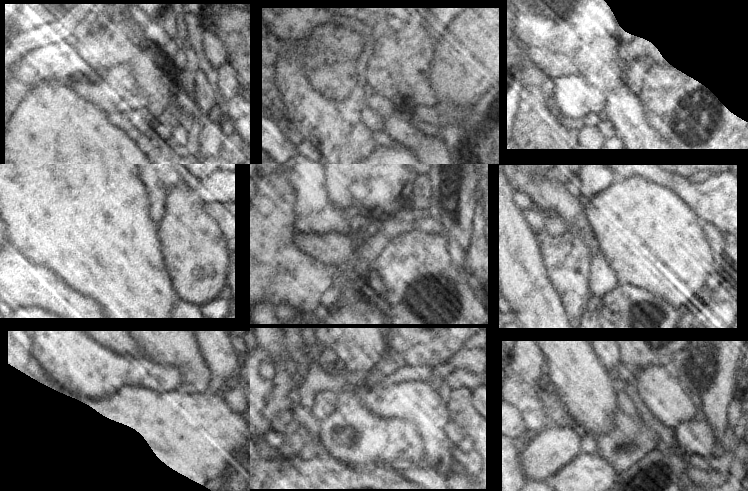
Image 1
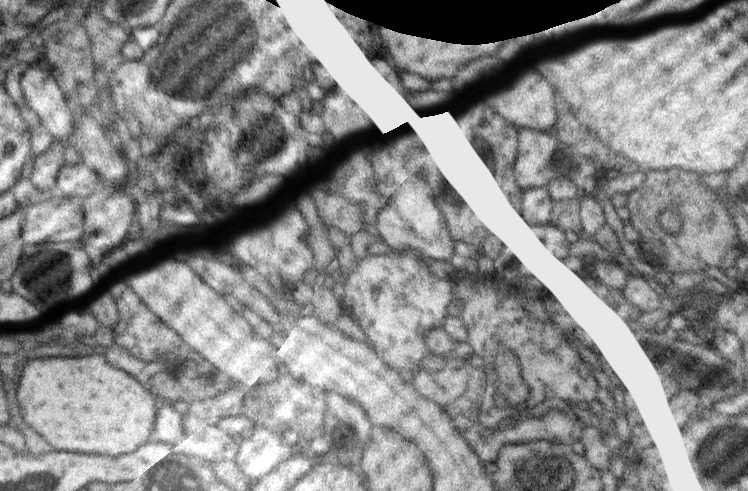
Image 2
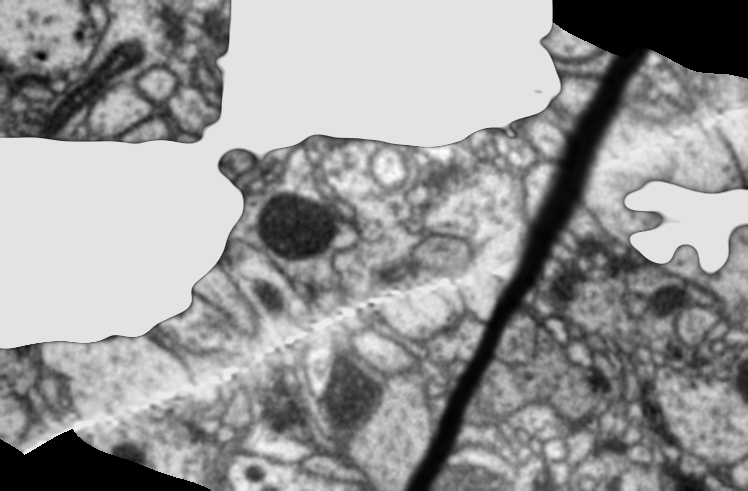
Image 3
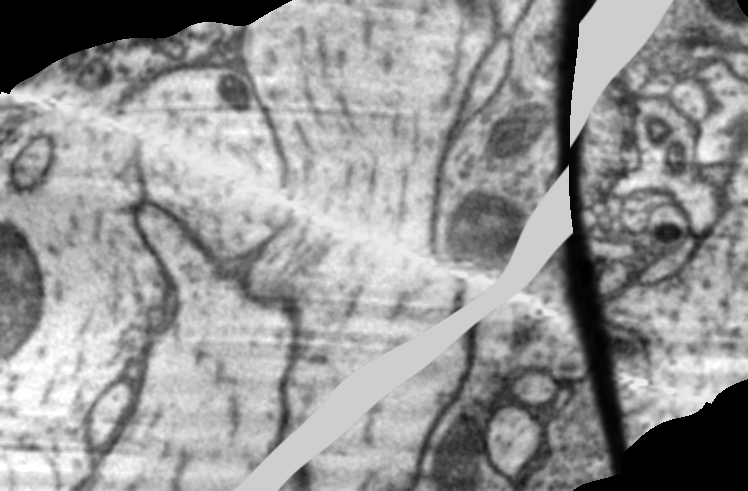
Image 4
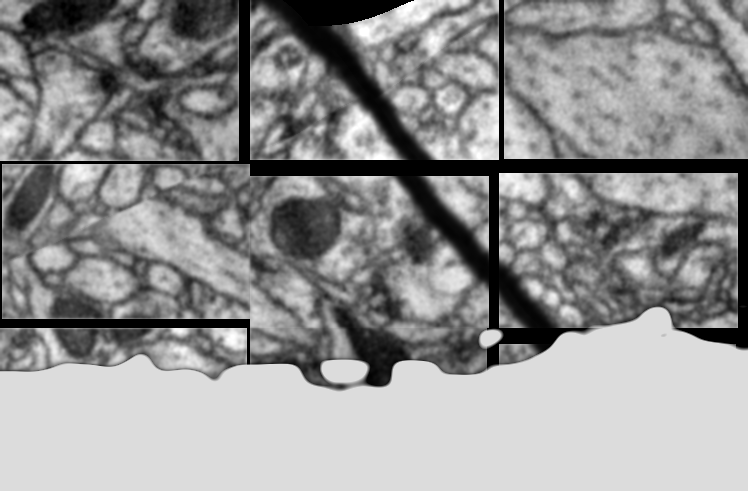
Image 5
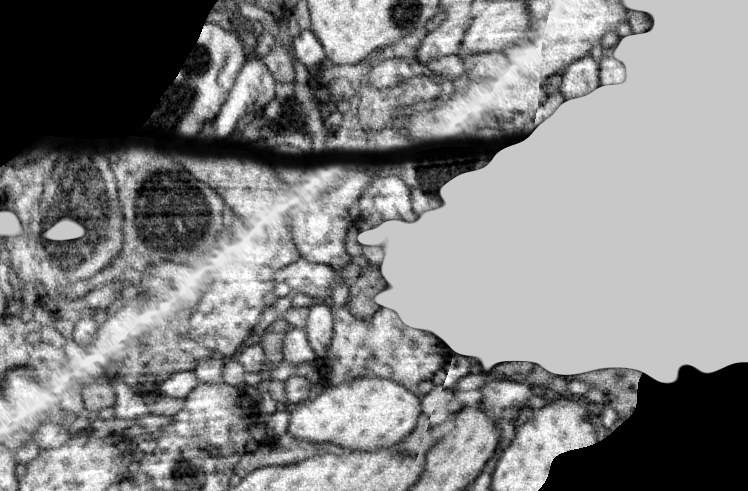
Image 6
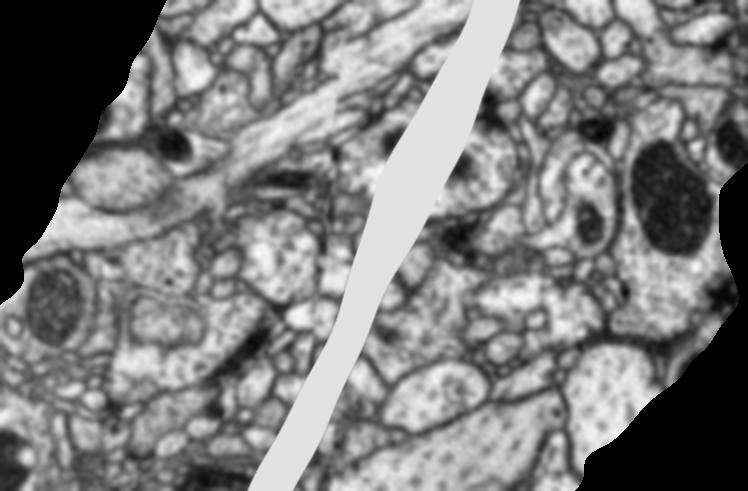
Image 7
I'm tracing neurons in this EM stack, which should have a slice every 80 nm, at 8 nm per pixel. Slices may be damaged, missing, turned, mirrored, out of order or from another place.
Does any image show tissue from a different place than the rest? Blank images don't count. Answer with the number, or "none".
4

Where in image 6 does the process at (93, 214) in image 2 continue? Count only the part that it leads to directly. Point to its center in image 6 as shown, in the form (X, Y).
(579, 87)

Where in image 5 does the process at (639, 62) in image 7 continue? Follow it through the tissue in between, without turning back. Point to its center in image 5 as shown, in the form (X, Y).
(139, 147)

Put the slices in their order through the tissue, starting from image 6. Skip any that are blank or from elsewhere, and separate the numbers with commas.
6, 3, 5, 1, 7, 2

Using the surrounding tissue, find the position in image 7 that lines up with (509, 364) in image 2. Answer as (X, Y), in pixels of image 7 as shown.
(169, 324)

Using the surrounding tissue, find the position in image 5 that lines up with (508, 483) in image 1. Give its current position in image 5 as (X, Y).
(124, 133)

